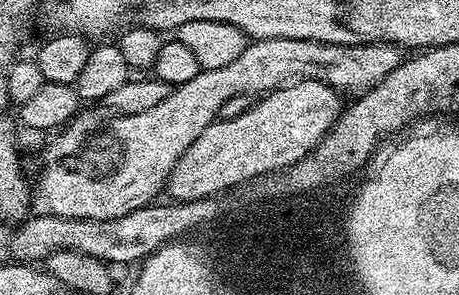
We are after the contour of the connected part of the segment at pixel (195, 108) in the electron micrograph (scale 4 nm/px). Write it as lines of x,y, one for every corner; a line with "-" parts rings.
253,40
247,41
244,52
240,52
240,56
236,56
236,60
232,60
232,64
224,64
224,68
212,68
211,70
202,70
192,80
188,80
188,84
173,87
170,95
160,104
156,104
156,108
148,108
148,112
136,112
136,116
128,116
127,114
116,114
113,116
105,116
101,118
97,114
97,109
86,108
67,125
62,127
53,135
54,138
46,146
46,151
42,154
42,175
38,178
38,186
36,182
36,194
42,197
42,202
49,213
60,216
61,218
83,218
84,220
116,220
120,216
128,216
132,212
136,212
136,208
151,205
155,201
154,198
158,193
163,193
164,187
170,174
176,168
176,164
180,160
180,156
184,156
184,152
188,152
188,148
192,144
192,140
196,140
196,136
200,136
200,132
204,132
204,128
208,128
211,122
218,118
221,105
232,96
261,96
268,94
272,90
283,90
285,86
294,86
298,82
304,80
316,80
320,84
332,87
333,90
341,92
343,95
357,96
363,94
365,90
371,90
376,84
380,84
380,80
384,80
384,76
388,76
388,72
395,70
400,63
404,61
403,47
395,46
392,42
377,42
376,44
364,44
363,46
345,46
344,44
324,44
323,42
313,42
312,40

